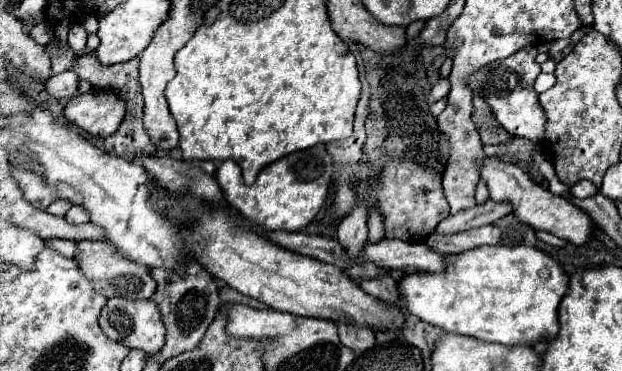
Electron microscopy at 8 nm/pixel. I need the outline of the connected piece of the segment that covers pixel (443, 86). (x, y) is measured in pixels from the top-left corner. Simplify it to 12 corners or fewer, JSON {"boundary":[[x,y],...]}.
{"boundary":[[440,82],[426,96],[426,104],[434,104],[450,90],[450,82]]}

